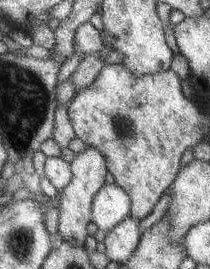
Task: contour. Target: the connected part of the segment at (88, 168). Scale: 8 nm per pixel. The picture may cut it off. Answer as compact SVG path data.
M86 144L86 150L80 154L70 154L70 164L74 170L74 178L70 182L70 186L66 186L60 192L60 226L58 226L58 234L62 236L62 240L72 242L78 248L86 246L86 238L88 238L88 224L94 220L94 200L98 196L98 192L102 192L102 186L106 184L106 174L110 172L108 168L108 158L94 146Z

